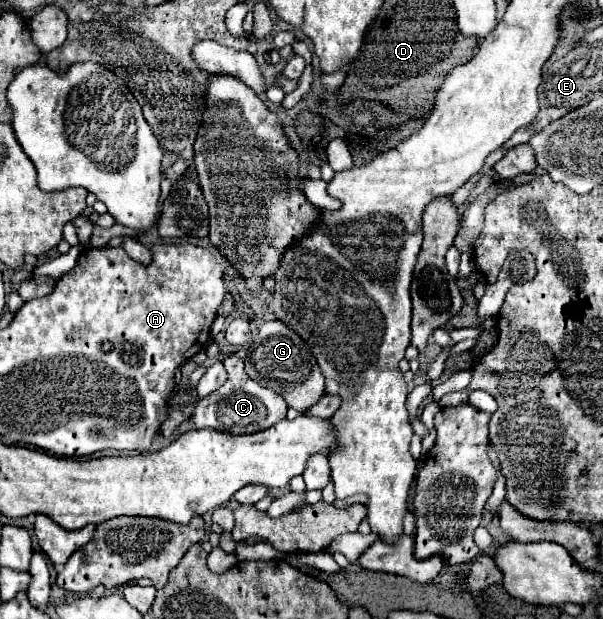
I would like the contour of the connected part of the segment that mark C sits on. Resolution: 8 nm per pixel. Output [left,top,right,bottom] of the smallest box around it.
[192,355,288,435]

